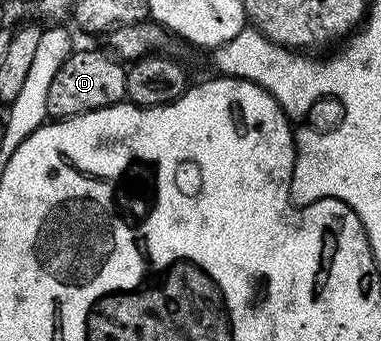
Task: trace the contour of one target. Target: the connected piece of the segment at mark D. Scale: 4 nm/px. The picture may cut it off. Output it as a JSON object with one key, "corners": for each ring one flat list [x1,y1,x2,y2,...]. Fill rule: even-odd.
{"corners":[[78,49,64,61,64,65,60,65,52,85,48,85,48,116,51,120,61,121,73,115,114,107,126,99,127,68,113,54,103,51]]}

